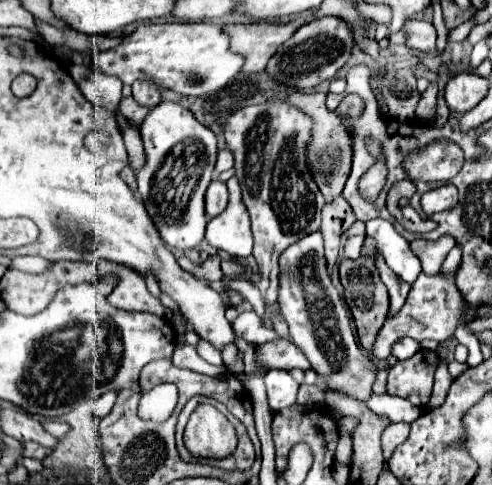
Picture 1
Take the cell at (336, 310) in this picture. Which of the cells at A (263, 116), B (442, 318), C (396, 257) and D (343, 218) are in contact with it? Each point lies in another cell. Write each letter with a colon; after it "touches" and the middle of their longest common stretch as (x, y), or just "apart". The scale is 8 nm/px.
A: touches (279, 257)
B: touches (371, 357)
C: apart
D: touches (324, 252)

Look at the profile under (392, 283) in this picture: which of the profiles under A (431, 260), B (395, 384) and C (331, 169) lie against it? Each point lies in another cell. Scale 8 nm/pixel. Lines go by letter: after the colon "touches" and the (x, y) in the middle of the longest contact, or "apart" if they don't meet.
A: apart
B: apart
C: apart

